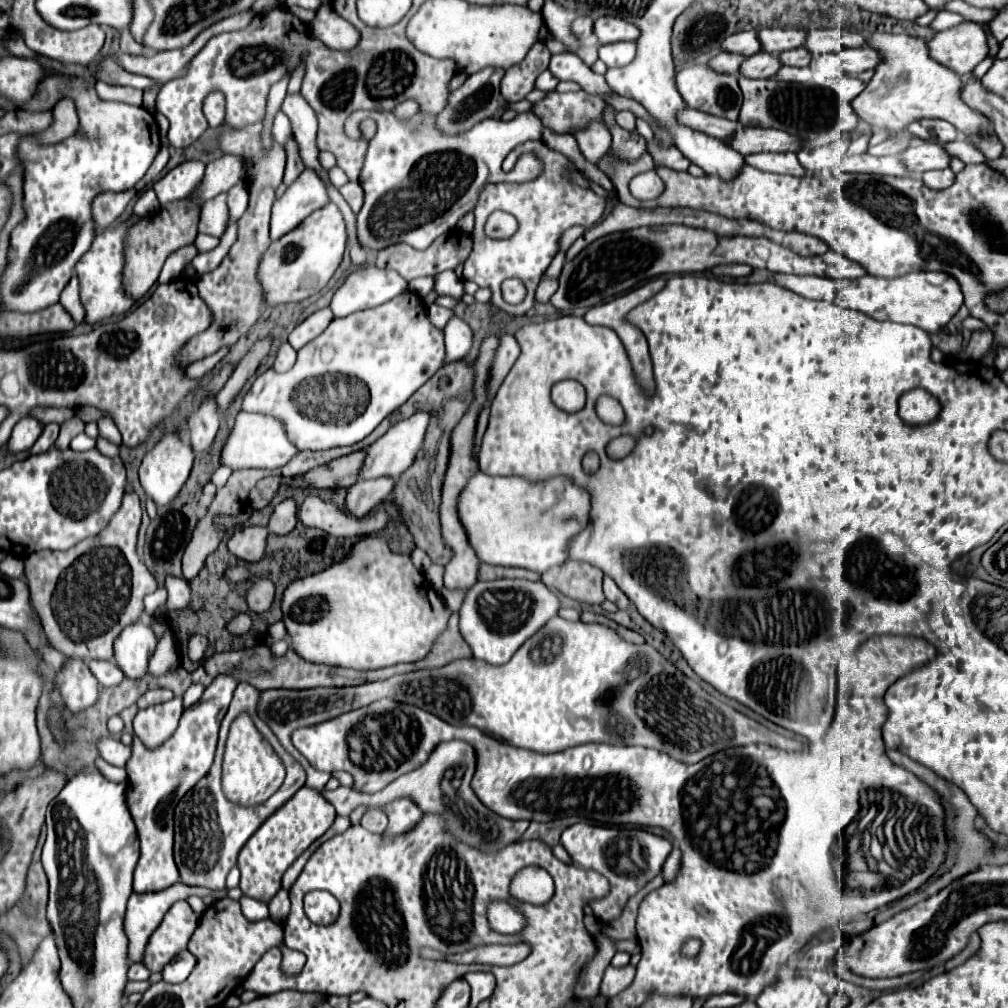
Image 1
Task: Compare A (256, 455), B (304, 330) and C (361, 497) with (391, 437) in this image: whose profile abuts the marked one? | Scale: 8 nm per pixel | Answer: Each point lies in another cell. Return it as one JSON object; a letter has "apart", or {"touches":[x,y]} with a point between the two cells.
{"A":"apart","B":"apart","C":{"touches":[378,477]}}

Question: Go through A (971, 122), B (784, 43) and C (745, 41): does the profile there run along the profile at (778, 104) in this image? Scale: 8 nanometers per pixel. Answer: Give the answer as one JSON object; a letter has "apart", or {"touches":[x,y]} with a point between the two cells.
{"A":{"touches":[856,113]},"B":"apart","C":"apart"}

